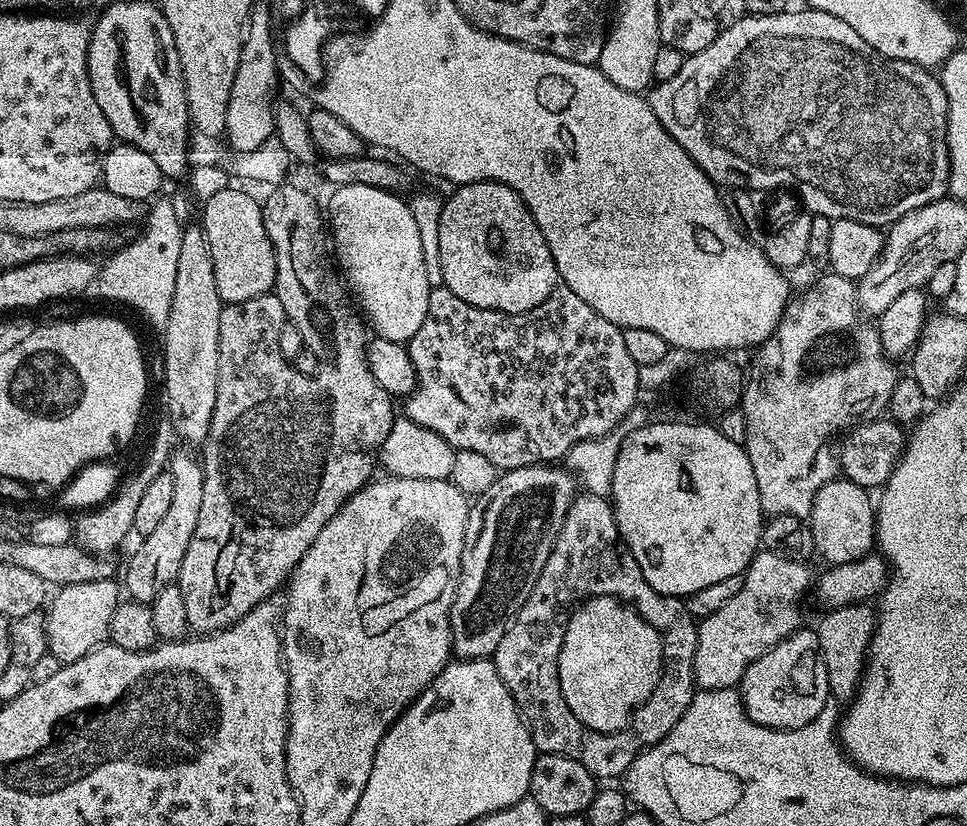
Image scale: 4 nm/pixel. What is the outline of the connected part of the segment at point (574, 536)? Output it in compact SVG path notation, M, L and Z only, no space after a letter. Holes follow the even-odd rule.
M580 494L566 514L562 530L550 550L550 558L546 558L546 566L542 566L542 574L538 574L538 582L534 582L534 590L530 590L530 598L526 598L526 602L512 619L512 625L506 630L506 634L502 634L502 642L498 642L494 653L494 663L502 682L506 682L506 690L510 690L514 698L520 717L528 723L537 753L553 752L559 756L574 758L574 762L582 762L582 766L586 766L586 770L590 770L597 778L603 776L620 778L628 771L640 751L656 744L666 734L670 734L678 718L682 718L682 714L690 706L694 695L694 650L697 627L697 621L688 612L685 601L681 597L659 596L657 591L646 582L638 562L634 562L634 554L630 554L630 550L620 536L611 503L602 496ZM594 596L613 596L632 605L639 616L646 618L646 622L650 622L650 626L654 626L654 630L660 632L660 636L664 639L664 649L667 651L668 672L665 672L663 684L660 684L660 692L656 692L652 697L652 704L649 704L644 712L636 715L631 724L621 730L618 736L602 734L597 737L593 733L585 732L585 724L578 722L578 718L570 714L570 706L566 706L558 694L560 679L556 673L556 663L562 650L564 628L577 602Z

